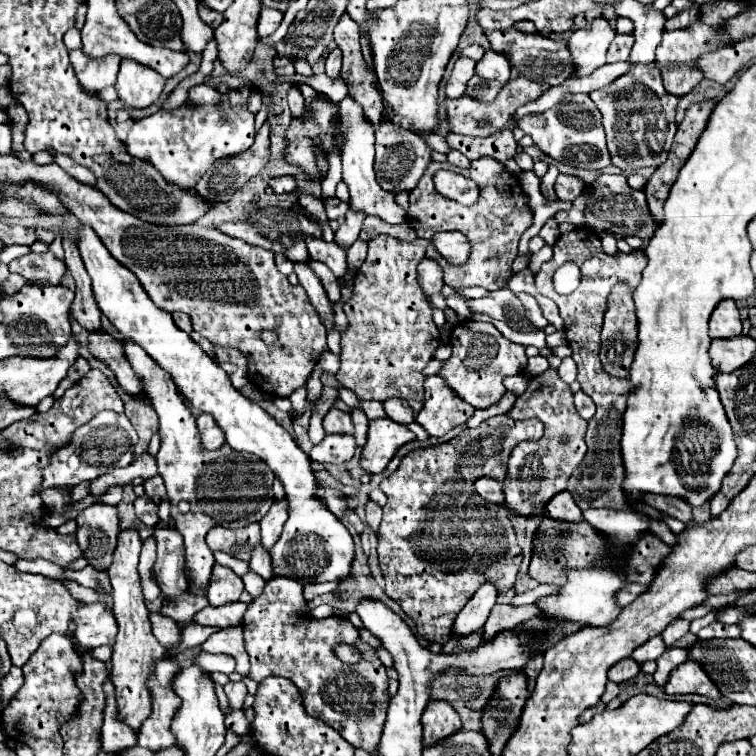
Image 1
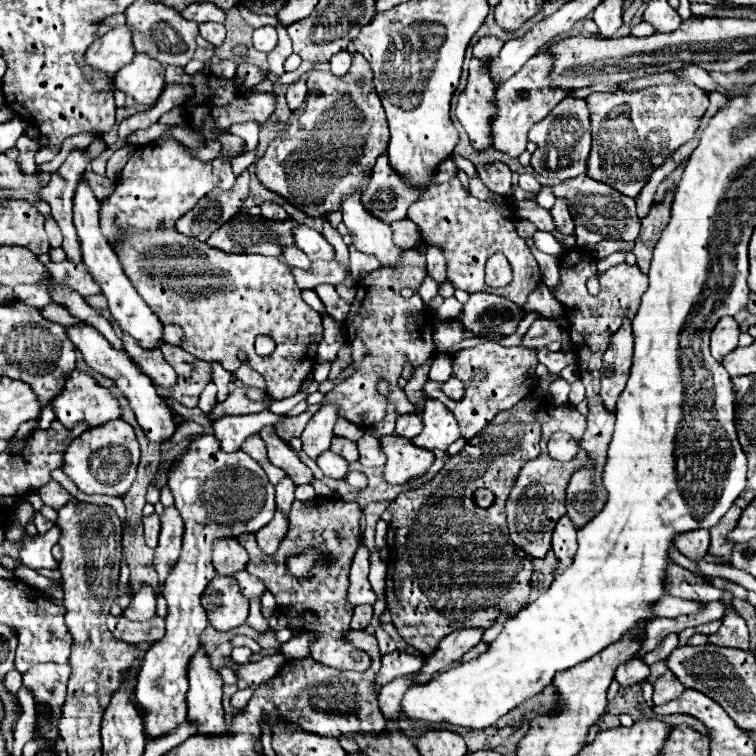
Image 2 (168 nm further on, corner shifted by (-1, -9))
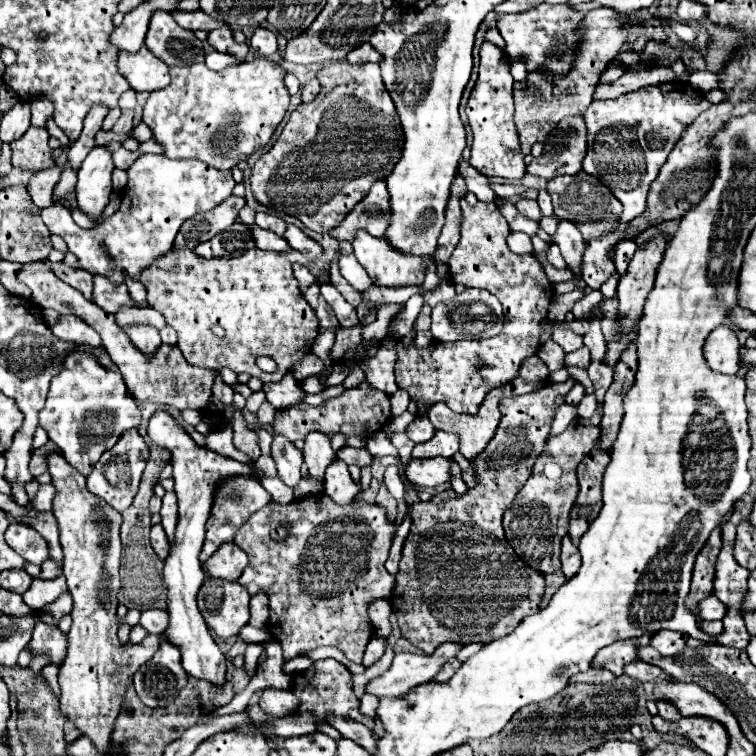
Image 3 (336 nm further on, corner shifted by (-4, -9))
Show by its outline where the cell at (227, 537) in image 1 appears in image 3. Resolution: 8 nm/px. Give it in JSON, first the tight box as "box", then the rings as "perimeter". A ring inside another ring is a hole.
{"box":[206,542,248,580],"perimeter":[[[234,542],[222,544],[208,560],[206,570],[214,576],[214,578],[222,578],[222,580],[238,580],[242,570],[248,564],[248,556],[242,548],[238,548]]]}

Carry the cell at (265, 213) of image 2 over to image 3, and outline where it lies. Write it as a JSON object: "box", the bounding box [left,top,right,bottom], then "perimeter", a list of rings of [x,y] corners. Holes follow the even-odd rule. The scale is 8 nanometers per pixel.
{"box":[256,212,286,236],"perimeter":[[[258,212],[256,214],[256,224],[260,228],[266,228],[266,230],[272,230],[276,232],[278,236],[282,236],[286,232],[286,222],[278,216],[272,216],[272,214],[266,214],[266,212]]]}

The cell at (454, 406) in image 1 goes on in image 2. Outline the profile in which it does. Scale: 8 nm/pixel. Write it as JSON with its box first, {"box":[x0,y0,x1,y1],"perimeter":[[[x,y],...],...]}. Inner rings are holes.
{"box":[411,400,461,450],"perimeter":[[[439,400],[425,402],[423,422],[425,422],[423,432],[411,440],[411,444],[419,448],[447,450],[461,436],[455,416]]]}

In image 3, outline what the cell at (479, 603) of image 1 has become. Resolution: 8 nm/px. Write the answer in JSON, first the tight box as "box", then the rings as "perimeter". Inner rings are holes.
{"box":[366,642,462,698],"perimeter":[[[442,642],[434,654],[396,654],[392,666],[378,678],[374,678],[366,692],[378,698],[400,698],[406,696],[410,688],[436,678],[444,662],[462,650],[462,642]]]}

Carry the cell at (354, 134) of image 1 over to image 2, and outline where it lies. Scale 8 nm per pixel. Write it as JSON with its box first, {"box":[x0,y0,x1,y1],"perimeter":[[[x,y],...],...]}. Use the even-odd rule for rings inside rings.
{"box":[343,192,403,266],"perimeter":[[[355,192],[343,202],[343,224],[347,226],[353,246],[363,254],[373,254],[381,266],[397,266],[403,248],[395,246],[391,226],[371,216],[359,202],[361,192]]]}

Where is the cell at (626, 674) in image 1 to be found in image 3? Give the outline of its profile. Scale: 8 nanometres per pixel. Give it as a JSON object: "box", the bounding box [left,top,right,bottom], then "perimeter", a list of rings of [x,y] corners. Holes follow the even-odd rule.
{"box":[624,660,662,682],"perimeter":[[[638,660],[638,662],[626,664],[624,666],[624,674],[628,674],[634,680],[640,680],[640,682],[652,682],[652,680],[656,680],[662,674],[662,670],[652,666],[652,664],[646,664],[646,662]]]}

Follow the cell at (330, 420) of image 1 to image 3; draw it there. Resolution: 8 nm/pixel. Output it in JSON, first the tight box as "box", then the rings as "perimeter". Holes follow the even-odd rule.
{"box":[336,446,372,466],"perimeter":[[[344,446],[336,456],[340,460],[344,460],[346,464],[356,464],[356,466],[372,464],[372,456],[370,456],[370,452],[366,448],[350,448],[350,446]]]}

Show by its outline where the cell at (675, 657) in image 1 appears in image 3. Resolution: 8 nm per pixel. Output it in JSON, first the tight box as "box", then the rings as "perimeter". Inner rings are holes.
{"box":[656,700,682,720],"perimeter":[[[658,700],[656,704],[658,704],[658,714],[660,714],[660,716],[664,716],[664,718],[668,718],[668,720],[680,720],[680,718],[682,718],[680,712],[678,712],[678,708],[676,708],[672,702],[668,702],[668,700]]]}

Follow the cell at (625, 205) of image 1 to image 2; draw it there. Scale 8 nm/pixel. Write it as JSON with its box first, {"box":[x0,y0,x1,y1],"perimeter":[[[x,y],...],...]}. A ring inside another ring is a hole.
{"box":[553,176,639,250],"perimeter":[[[577,176],[571,180],[565,180],[563,184],[553,186],[555,198],[563,198],[569,204],[569,210],[573,212],[575,220],[575,236],[577,236],[577,248],[591,250],[601,240],[635,240],[639,236],[639,220],[635,214],[635,202],[629,196],[623,196],[621,192],[615,192],[611,186],[603,182],[595,182],[589,176]]]}

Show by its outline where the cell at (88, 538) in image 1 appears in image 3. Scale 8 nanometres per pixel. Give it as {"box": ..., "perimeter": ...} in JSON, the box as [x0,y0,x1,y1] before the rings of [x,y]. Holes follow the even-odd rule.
{"box":[48,454,158,750],"perimeter":[[[52,454],[48,460],[48,472],[52,474],[52,484],[56,486],[56,498],[52,514],[60,526],[60,544],[64,550],[64,576],[68,580],[68,590],[74,600],[72,608],[72,628],[68,634],[68,654],[60,666],[60,710],[64,718],[78,726],[82,736],[88,736],[98,750],[110,746],[110,734],[114,728],[114,720],[120,712],[120,704],[124,700],[126,688],[132,684],[136,670],[152,658],[158,648],[158,636],[148,634],[140,644],[122,644],[118,640],[118,590],[120,590],[120,524],[122,514],[114,510],[110,504],[100,500],[96,494],[86,490],[86,480],[76,468],[72,468],[60,454]]]}

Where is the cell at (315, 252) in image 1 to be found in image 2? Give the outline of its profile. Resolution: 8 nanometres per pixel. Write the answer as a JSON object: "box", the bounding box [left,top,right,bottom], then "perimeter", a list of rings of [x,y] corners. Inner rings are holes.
{"box":[293,226,335,260],"perimeter":[[[307,226],[293,228],[293,238],[295,246],[299,246],[311,260],[333,260],[335,256],[333,246],[313,228]]]}

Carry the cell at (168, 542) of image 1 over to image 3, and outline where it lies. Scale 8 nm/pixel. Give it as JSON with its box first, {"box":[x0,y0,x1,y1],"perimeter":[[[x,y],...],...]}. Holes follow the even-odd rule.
{"box":[162,492,178,544],"perimeter":[[[166,492],[166,496],[162,498],[162,526],[164,532],[168,536],[168,542],[174,544],[174,532],[176,532],[176,524],[178,524],[178,504],[176,504],[176,494],[174,492]]]}

